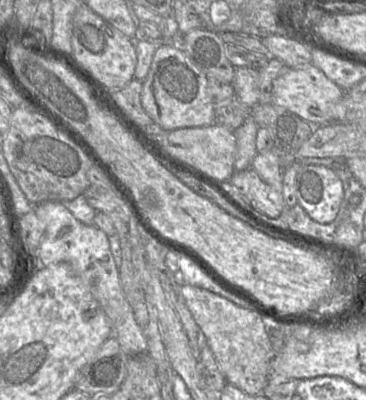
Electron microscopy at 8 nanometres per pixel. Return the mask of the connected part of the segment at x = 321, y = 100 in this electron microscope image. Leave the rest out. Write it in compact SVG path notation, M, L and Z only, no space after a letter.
M312 64L285 68L273 83L272 104L286 108L314 126L346 122L345 91Z

